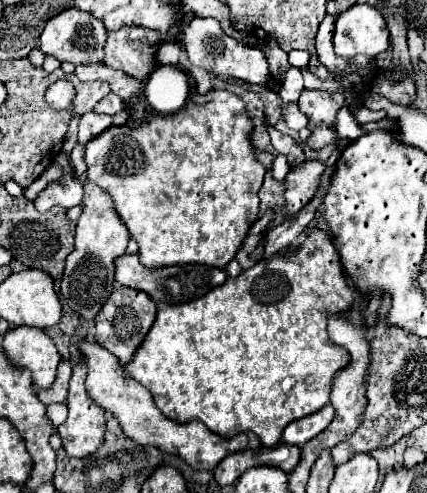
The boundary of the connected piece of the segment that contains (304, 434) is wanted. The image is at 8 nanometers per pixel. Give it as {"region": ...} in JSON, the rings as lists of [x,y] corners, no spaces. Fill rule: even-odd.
{"region":[[[329,403],[309,417],[291,421],[283,431],[283,441],[289,445],[297,445],[297,447],[305,445],[309,439],[317,437],[323,429],[327,429],[327,425],[333,421],[333,415],[335,415],[335,411]]]}

